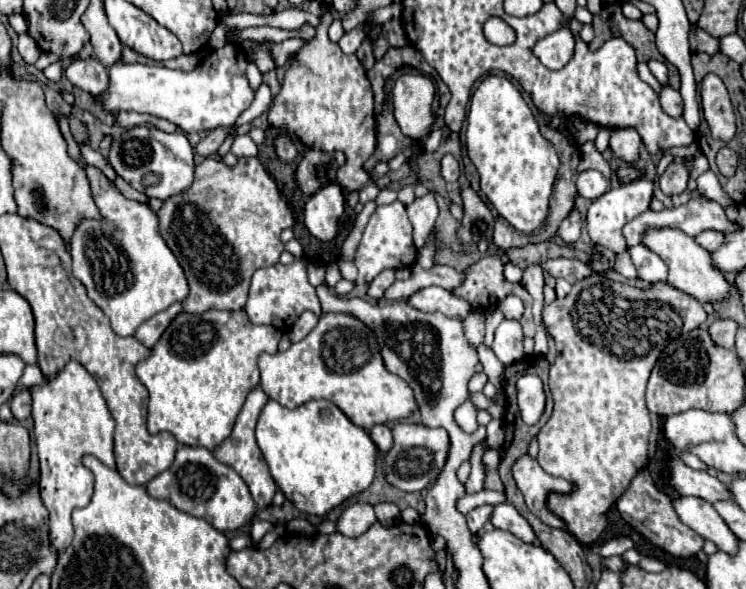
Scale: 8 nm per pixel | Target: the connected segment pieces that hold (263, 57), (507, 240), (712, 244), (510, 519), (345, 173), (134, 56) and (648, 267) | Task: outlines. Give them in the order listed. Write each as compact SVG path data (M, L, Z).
M262 45L262 47L258 47L256 49L256 53L254 53L254 59L256 59L256 67L260 69L260 73L262 75L266 75L268 71L272 71L276 65L274 65L274 61L272 61L272 57L270 57L270 53L268 53L268 47L270 45Z
M490 207L494 218L496 219L496 227L494 227L494 245L500 247L500 249L512 249L512 247L518 247L518 245L524 245L526 241L520 241L520 233L516 229L510 227L508 221L504 221L502 217L498 217L497 211Z
M702 231L700 235L694 237L694 241L712 253L712 251L716 251L716 247L720 247L720 243L724 241L724 235L720 231Z
M500 503L500 505L494 507L492 525L498 527L498 529L514 533L524 543L534 543L534 531L532 531L532 527L528 525L528 521L510 503Z
M330 13L322 15L316 37L292 57L286 69L282 89L276 95L276 107L270 107L270 125L296 135L306 147L320 151L344 151L346 165L338 171L338 185L350 193L362 189L370 177L362 169L364 161L376 149L376 123L372 109L372 87L356 55L346 55L326 35L332 23Z
M122 47L122 59L120 59L122 63L144 63L144 65L154 65L154 61L152 59L146 59L144 55L140 55L140 53L136 53L136 51L132 51L130 47Z
M636 245L630 251L640 251L640 279L646 283L660 283L666 281L668 267L666 263L644 245Z

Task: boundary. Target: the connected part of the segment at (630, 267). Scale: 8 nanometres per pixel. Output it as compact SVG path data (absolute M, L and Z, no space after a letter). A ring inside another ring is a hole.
M624 251L624 253L616 255L614 271L616 271L616 273L620 273L620 275L624 275L626 279L636 279L636 277L638 277L638 275L636 275L636 267L634 267L634 263L632 263L632 259L630 259L630 253L628 253L628 251Z

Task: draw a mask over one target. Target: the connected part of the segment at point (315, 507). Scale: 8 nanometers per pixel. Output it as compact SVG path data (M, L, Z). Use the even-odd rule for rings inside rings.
M326 399L296 409L268 401L256 425L256 441L278 489L306 515L328 515L348 497L366 491L376 473L378 447L370 435Z

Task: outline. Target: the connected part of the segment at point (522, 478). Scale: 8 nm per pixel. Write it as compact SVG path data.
M522 455L512 465L512 477L514 477L520 493L524 495L524 501L526 501L528 509L544 525L558 527L558 529L566 527L564 521L560 517L556 517L554 513L550 513L548 507L546 507L548 493L568 493L568 491L572 491L572 485L566 479L548 475L546 471L542 471L538 461L532 459L530 455Z

